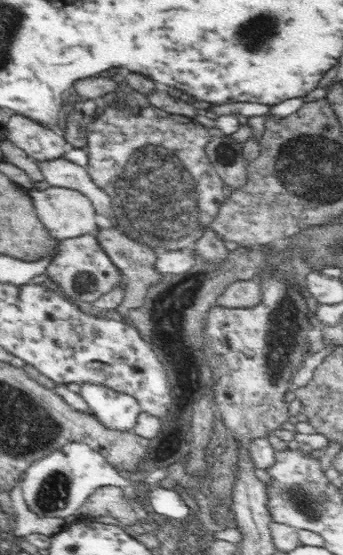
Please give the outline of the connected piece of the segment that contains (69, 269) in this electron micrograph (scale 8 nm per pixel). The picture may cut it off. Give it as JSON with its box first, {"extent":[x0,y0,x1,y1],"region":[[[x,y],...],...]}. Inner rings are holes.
{"extent":[45,235,126,298],"region":[[[85,235],[85,236],[78,236],[77,238],[72,238],[72,239],[65,239],[60,241],[60,244],[58,244],[58,252],[52,257],[52,261],[50,262],[50,266],[47,267],[47,270],[45,271],[48,276],[51,278],[54,276],[56,280],[58,280],[58,285],[63,289],[63,290],[70,290],[70,288],[74,288],[74,278],[78,276],[78,274],[82,274],[82,272],[88,272],[92,278],[94,278],[94,282],[96,282],[96,286],[98,286],[98,296],[97,298],[100,298],[100,296],[110,292],[112,288],[114,287],[120,287],[123,282],[125,282],[125,287],[126,288],[126,279],[125,277],[121,274],[121,271],[111,262],[111,258],[108,256],[108,254],[103,252],[103,249],[99,246],[99,241],[94,235]]]}

